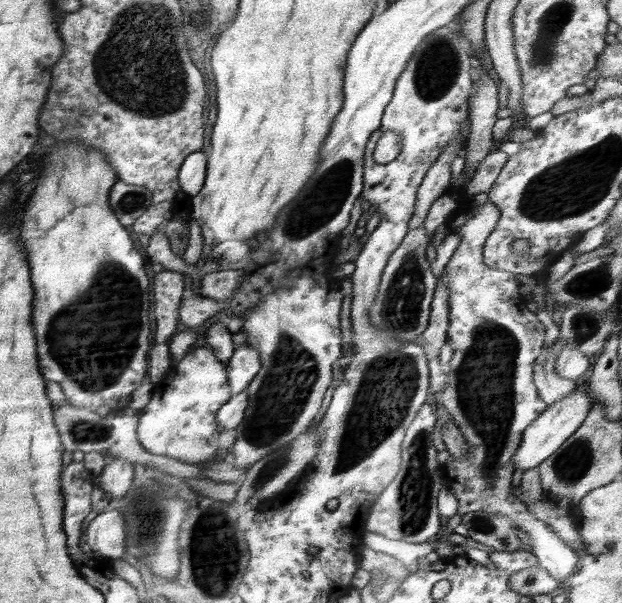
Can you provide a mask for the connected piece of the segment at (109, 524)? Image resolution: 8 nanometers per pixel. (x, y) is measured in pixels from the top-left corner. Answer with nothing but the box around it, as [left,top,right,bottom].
[86,511,125,562]

